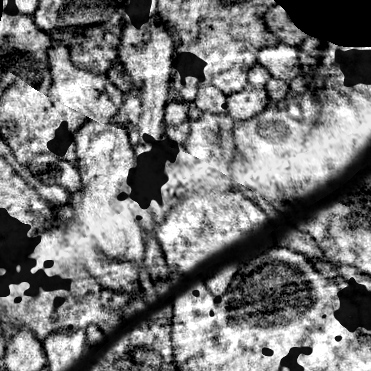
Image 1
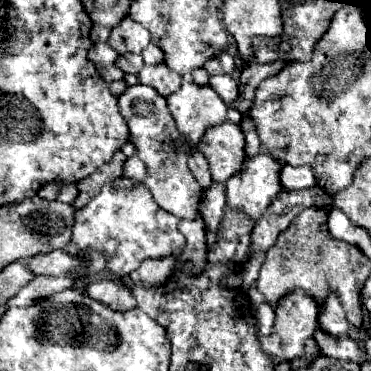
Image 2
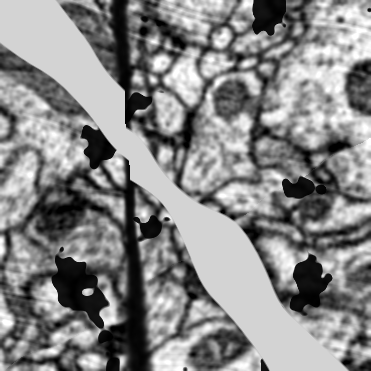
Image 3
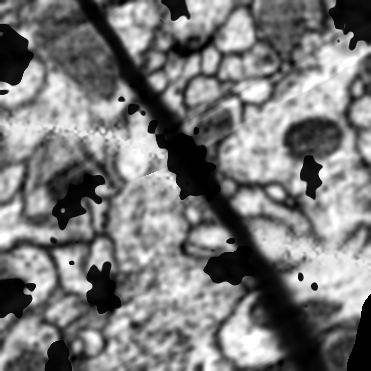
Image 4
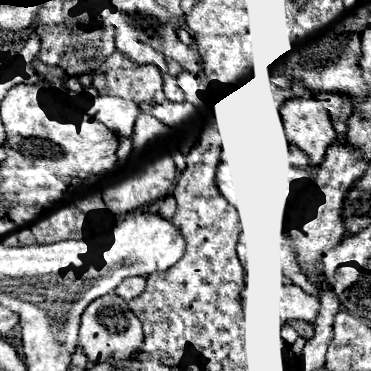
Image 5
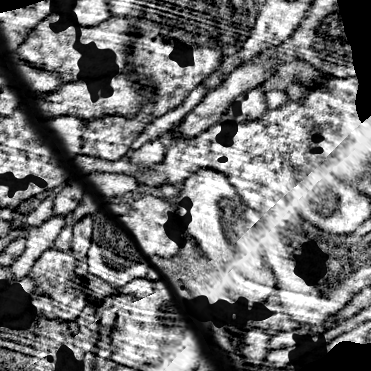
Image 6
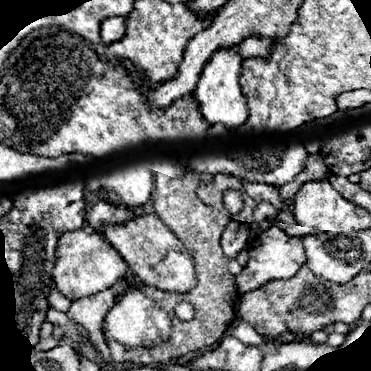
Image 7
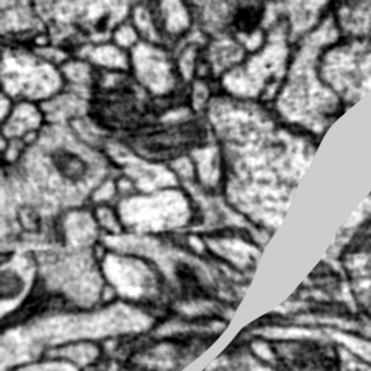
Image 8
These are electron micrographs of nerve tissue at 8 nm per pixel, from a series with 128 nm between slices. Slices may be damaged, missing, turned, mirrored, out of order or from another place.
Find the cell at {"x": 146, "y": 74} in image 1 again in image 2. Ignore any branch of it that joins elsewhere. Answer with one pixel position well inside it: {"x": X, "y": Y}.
{"x": 252, "y": 12}

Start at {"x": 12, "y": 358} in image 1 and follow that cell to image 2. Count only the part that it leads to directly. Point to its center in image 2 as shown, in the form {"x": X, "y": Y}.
{"x": 333, "y": 321}

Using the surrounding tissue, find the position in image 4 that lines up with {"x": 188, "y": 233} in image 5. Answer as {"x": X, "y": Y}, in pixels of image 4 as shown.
{"x": 163, "y": 233}

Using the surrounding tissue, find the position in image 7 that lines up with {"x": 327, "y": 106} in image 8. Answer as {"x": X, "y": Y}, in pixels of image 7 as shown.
{"x": 160, "y": 22}

